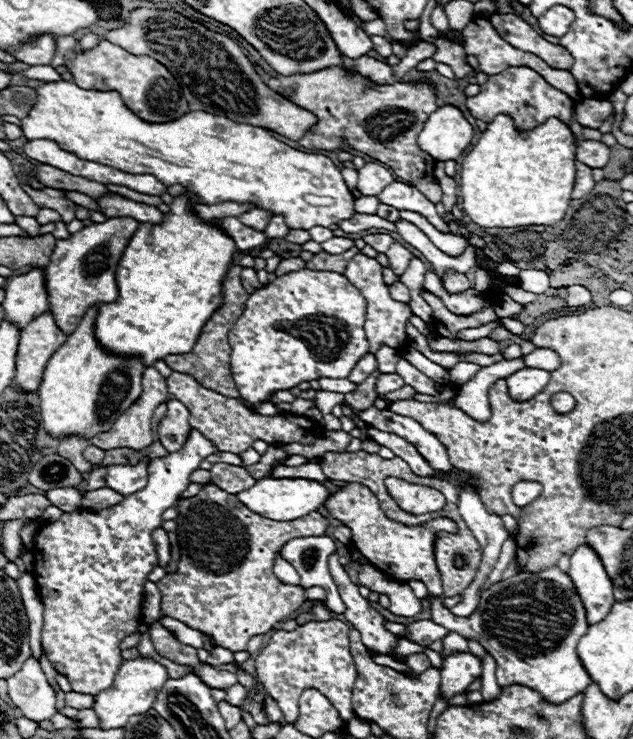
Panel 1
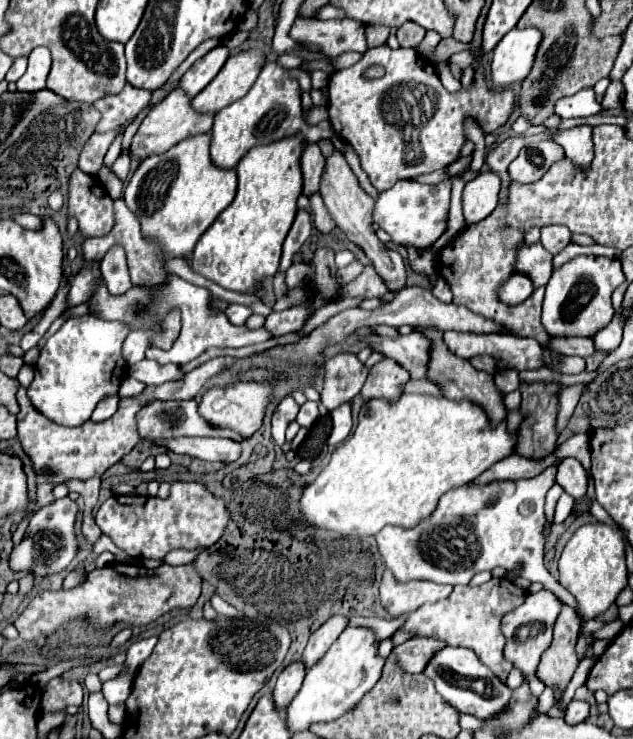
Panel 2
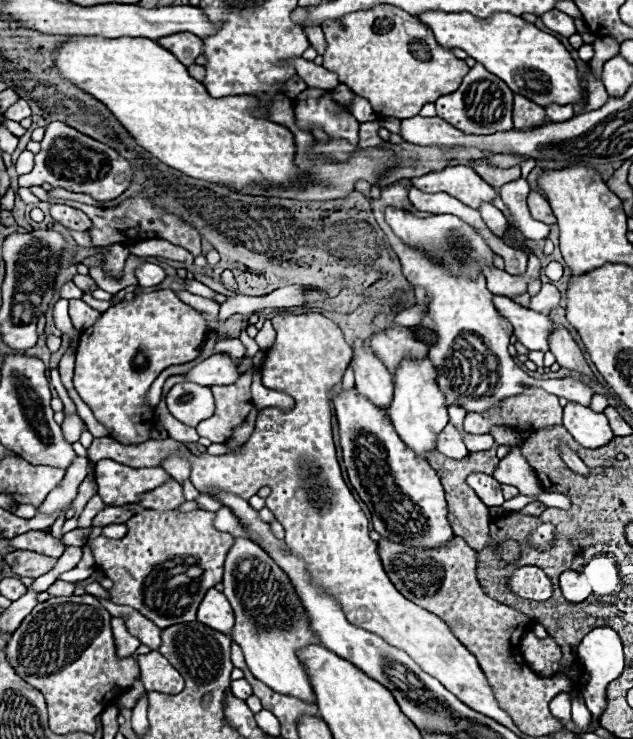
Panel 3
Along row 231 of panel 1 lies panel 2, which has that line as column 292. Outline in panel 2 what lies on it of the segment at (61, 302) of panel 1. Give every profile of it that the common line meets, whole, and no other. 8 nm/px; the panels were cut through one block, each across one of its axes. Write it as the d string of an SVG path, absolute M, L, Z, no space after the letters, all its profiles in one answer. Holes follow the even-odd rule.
M268 62L254 86L248 90L248 94L232 106L226 106L214 116L214 126L210 130L210 158L214 166L218 168L234 168L240 158L254 146L260 144L272 144L276 140L282 140L286 136L298 136L302 134L309 142L318 142L320 138L332 138L334 128L329 120L322 121L317 125L306 126L302 118L302 106L300 106L300 88L296 80L292 80L282 66L276 62Z

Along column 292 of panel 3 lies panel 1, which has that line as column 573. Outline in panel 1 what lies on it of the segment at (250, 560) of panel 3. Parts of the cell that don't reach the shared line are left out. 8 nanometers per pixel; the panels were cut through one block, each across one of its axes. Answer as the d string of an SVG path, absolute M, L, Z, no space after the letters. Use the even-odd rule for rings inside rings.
M558 568L544 570L540 574L518 574L506 580L500 580L492 584L484 594L478 604L478 610L474 610L466 618L456 618L450 614L450 610L442 608L440 598L430 598L432 600L432 620L440 626L444 626L448 632L458 632L466 640L476 640L482 644L488 654L496 660L496 680L498 686L528 686L548 702L564 702L570 700L572 696L584 692L592 680L586 674L584 666L580 664L576 656L576 646L578 640L586 634L588 624L586 624L586 612L584 606L580 604L580 598L576 596L576 588L572 580L562 574Z

